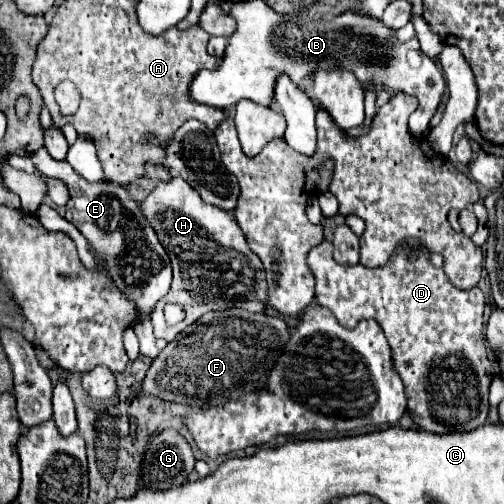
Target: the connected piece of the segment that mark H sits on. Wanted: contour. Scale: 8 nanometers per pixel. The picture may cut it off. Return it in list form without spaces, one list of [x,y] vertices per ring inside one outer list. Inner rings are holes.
[[[170,178],[166,182],[158,180],[156,188],[138,206],[158,234],[158,240],[166,248],[174,268],[170,292],[156,304],[150,314],[156,338],[170,342],[190,322],[198,320],[208,310],[238,306],[248,312],[264,312],[264,306],[268,302],[264,268],[260,264],[260,258],[248,248],[244,234],[232,220],[230,212],[224,212],[200,200],[198,192],[192,190],[190,184],[182,178]],[[164,304],[180,304],[186,312],[184,320],[168,326],[162,314]]]

